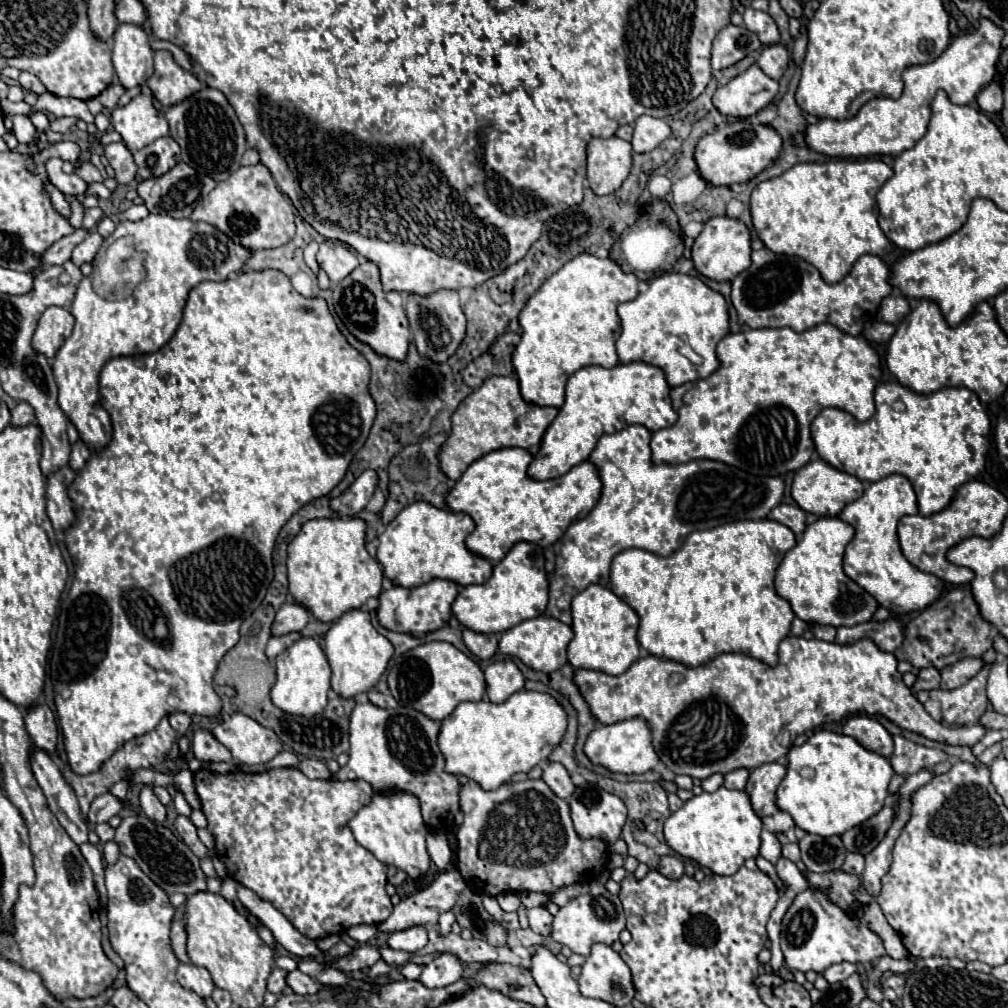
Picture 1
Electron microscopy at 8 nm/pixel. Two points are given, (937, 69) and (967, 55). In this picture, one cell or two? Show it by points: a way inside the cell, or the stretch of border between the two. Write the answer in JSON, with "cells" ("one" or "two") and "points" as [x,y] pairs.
{"cells":"one","points":[[953,59]]}

